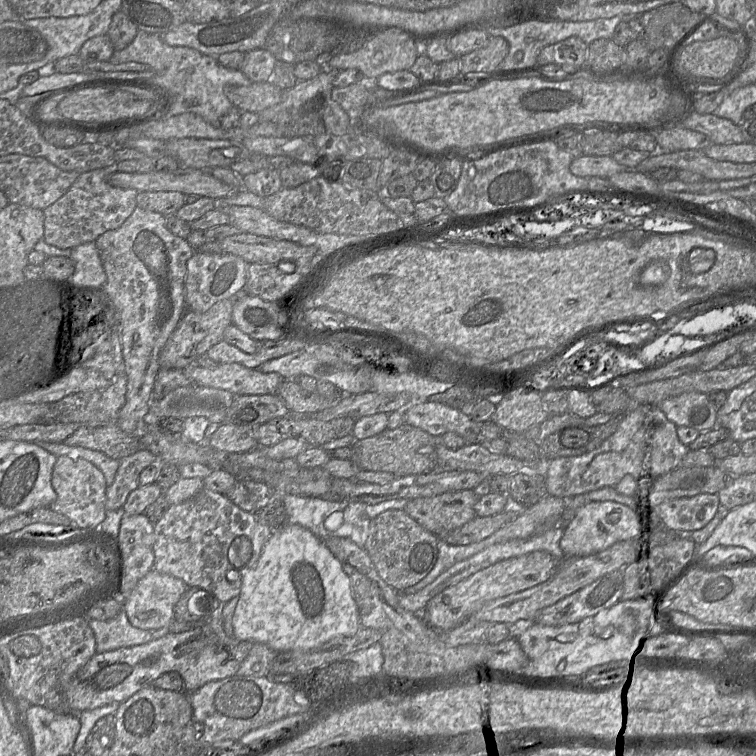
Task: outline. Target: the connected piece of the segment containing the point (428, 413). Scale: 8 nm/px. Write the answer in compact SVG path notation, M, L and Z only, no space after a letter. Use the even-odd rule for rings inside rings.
M435 401L418 403L404 413L404 422L433 436L454 432L459 434L466 444L479 443L480 422L473 421L459 408L443 403Z

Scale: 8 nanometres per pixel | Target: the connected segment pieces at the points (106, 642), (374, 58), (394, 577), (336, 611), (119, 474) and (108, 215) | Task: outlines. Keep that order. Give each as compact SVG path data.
M122 602L121 611L114 618L100 621L87 617L87 620L94 632L97 653L144 644L169 633L167 628L145 630L134 627L128 620Z
M396 27L388 28L372 38L366 39L364 45L355 52L332 56L327 64L320 65L323 70L357 69L365 79L376 79L387 72L409 70L417 59L416 43Z
M403 509L387 510L370 522L364 546L379 576L397 592L422 580L437 559L438 537L420 526Z
M294 524L275 529L266 541L256 565L242 577L238 604L233 615L237 640L262 643L275 652L309 651L336 637L355 635L361 628L351 583L340 561L323 540L310 530Z
M140 449L119 461L114 481L106 488L106 511L123 507L130 492L139 486L141 471L155 461L158 461L157 457L146 449Z
M96 169L80 174L70 189L56 202L43 210L44 241L60 249L72 249L86 242L95 242L103 233L119 228L137 207L134 189L123 189L109 184L108 176L113 169Z

